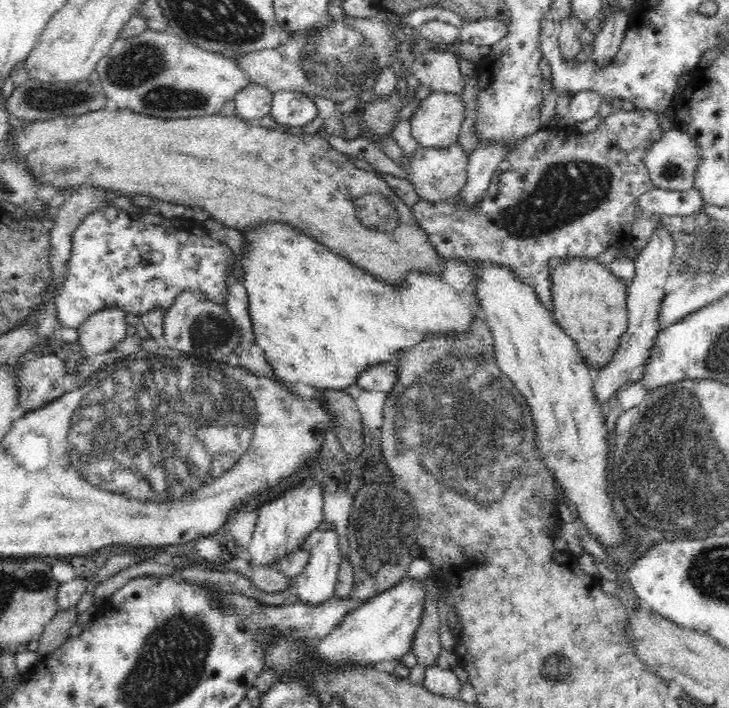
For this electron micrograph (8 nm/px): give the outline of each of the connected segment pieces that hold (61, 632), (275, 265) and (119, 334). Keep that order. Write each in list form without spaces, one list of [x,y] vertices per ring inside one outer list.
[[[76,607],[61,610],[55,614],[55,618],[45,626],[44,632],[38,637],[39,646],[35,652],[39,658],[46,658],[66,642],[69,632],[76,626],[78,614]]]
[[[268,222],[241,233],[245,242],[252,244],[242,262],[254,336],[280,382],[307,390],[343,390],[355,384],[358,376],[370,366],[394,361],[400,352],[426,340],[428,334],[462,338],[462,334],[468,332],[470,322],[487,319],[476,293],[477,269],[481,261],[446,259],[438,276],[410,272],[404,284],[390,285],[366,274],[366,270],[300,232],[298,227]]]
[[[105,309],[95,313],[77,328],[78,343],[83,356],[92,357],[110,352],[126,338],[126,313],[120,309]]]

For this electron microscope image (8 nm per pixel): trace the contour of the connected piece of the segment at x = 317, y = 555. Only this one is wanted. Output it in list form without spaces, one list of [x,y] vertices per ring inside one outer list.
[[[327,526],[322,538],[310,550],[310,562],[294,578],[293,592],[300,602],[316,606],[335,596],[341,562],[338,530]]]

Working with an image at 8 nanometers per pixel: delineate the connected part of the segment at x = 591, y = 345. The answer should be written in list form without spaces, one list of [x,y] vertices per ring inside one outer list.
[[[574,257],[574,260],[558,266],[551,272],[550,294],[553,296],[554,320],[574,340],[586,364],[596,368],[599,373],[614,358],[622,335],[628,328],[627,285],[619,280],[608,266],[599,264],[596,258]]]

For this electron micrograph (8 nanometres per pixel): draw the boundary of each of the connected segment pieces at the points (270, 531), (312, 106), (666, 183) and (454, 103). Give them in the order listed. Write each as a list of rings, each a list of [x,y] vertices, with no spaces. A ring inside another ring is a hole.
[[[301,482],[289,489],[286,489],[282,496],[264,502],[258,510],[256,528],[251,540],[249,551],[249,562],[257,566],[270,566],[278,560],[282,560],[286,554],[298,551],[300,546],[306,542],[306,538],[316,528],[321,527],[324,521],[322,505],[324,496],[320,484],[314,482],[312,486]]]
[[[280,90],[273,93],[269,115],[286,128],[300,128],[312,122],[319,112],[316,103],[302,92]]]
[[[672,128],[663,132],[662,136],[650,146],[646,152],[645,165],[656,188],[685,191],[694,186],[700,157],[697,142],[687,132]]]
[[[432,91],[410,117],[411,134],[418,146],[446,148],[458,140],[465,104],[452,92]]]

